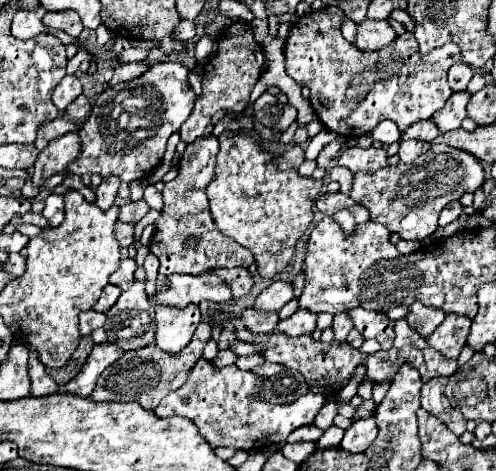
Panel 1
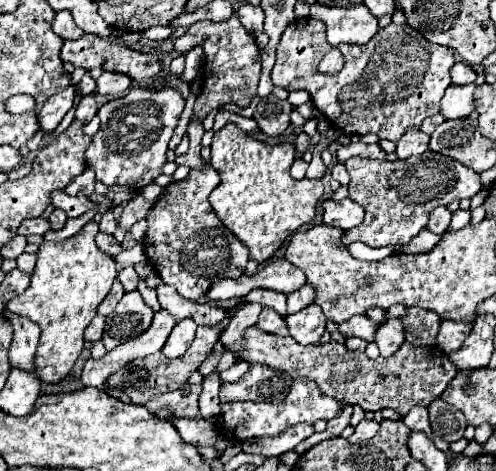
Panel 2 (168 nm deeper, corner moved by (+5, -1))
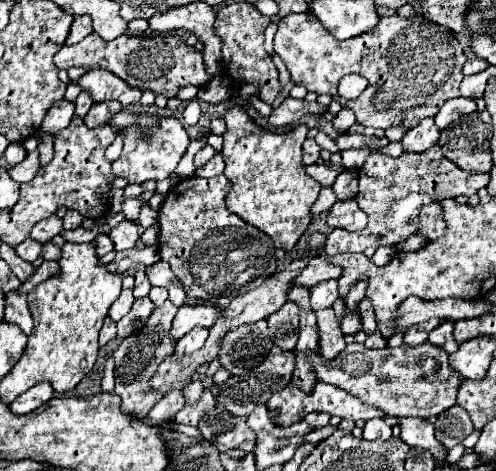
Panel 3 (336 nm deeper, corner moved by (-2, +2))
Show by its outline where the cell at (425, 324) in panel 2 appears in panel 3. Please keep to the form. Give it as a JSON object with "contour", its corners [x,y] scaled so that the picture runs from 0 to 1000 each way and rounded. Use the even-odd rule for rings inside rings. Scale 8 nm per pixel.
{"contour":[[[899,682],[899,686],[891,686],[887,694],[879,694],[867,707],[867,720],[863,724],[871,732],[879,732],[879,737],[891,737],[899,749],[915,749],[923,741],[923,728],[919,728],[911,703],[915,703],[915,686],[911,682]]]}

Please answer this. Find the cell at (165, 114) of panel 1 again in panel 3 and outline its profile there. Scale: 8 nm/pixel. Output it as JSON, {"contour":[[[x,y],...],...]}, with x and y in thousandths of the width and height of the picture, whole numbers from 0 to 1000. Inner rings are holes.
{"contour":[[[282,244],[282,257],[266,270],[254,270],[250,316],[238,342],[226,346],[226,363],[234,376],[254,376],[262,389],[290,389],[298,380],[327,384],[339,380],[367,329],[383,308],[383,291],[367,261],[351,248],[315,248],[315,244]]]}

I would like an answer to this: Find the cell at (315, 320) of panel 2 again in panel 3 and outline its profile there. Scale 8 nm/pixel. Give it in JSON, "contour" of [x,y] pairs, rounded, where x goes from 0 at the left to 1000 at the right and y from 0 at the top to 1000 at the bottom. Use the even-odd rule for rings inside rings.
{"contour":[[[669,652],[637,660],[637,677],[641,677],[641,699],[645,699],[645,754],[669,766],[669,758],[681,758],[698,737],[694,711],[685,703],[685,686]]]}

